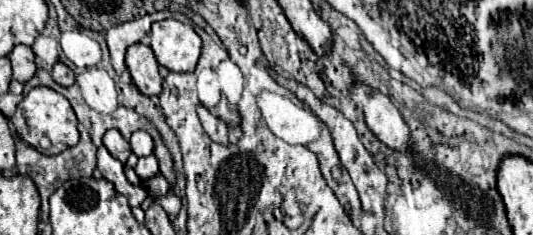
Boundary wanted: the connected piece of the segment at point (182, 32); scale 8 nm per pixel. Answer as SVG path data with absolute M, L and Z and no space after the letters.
M167 18L155 22L149 32L151 48L161 66L171 72L193 72L201 56L201 38L193 26Z

